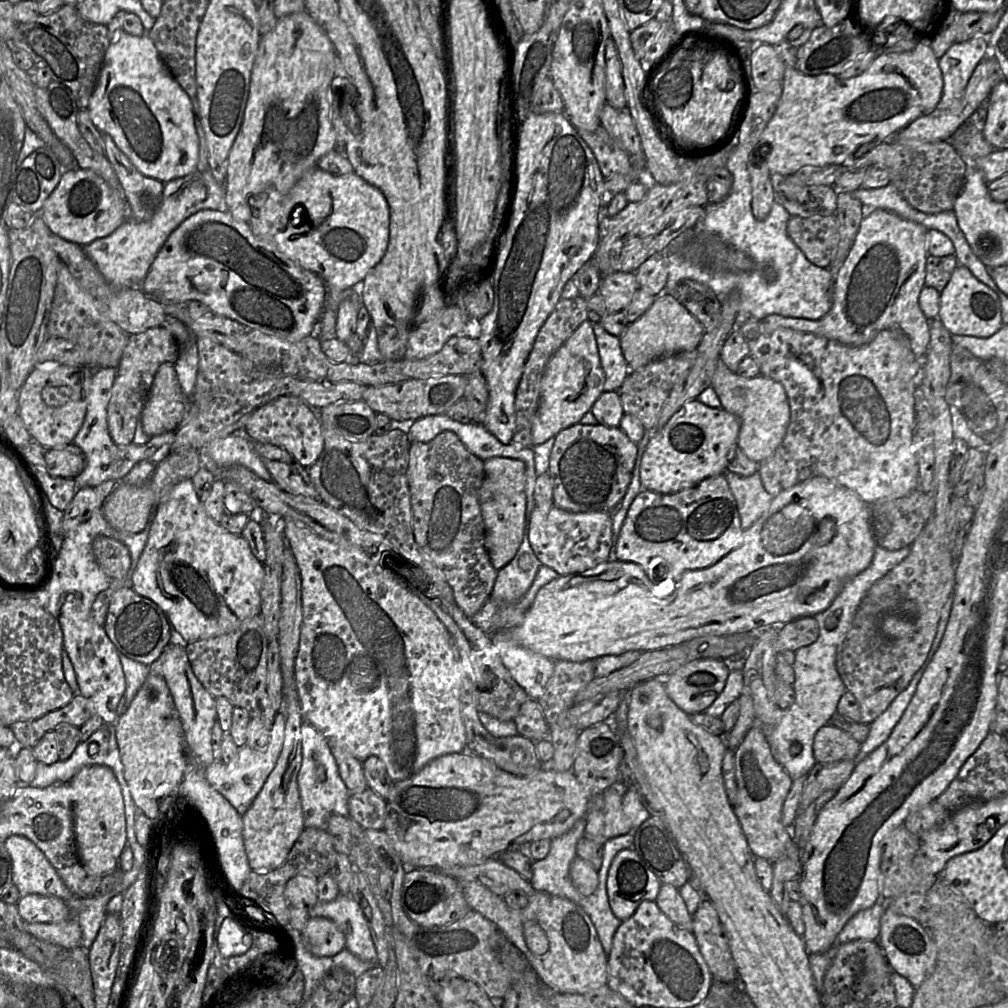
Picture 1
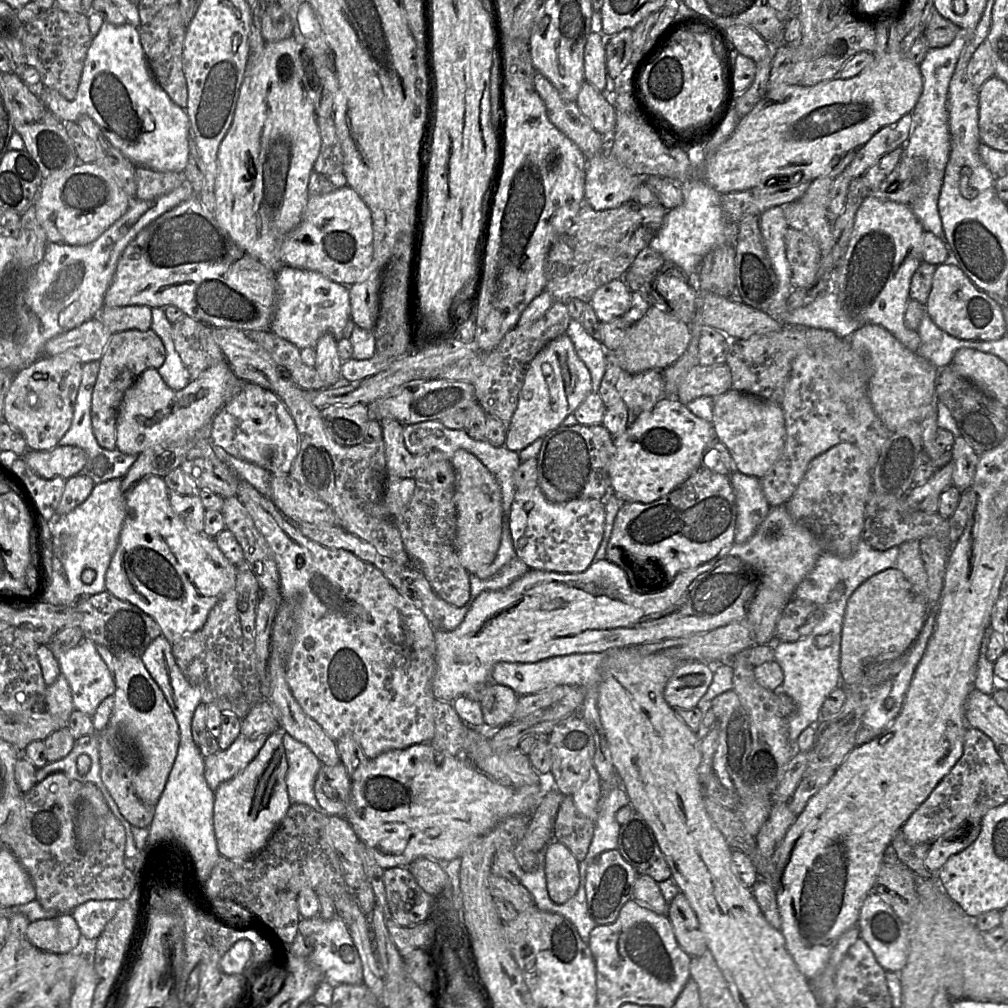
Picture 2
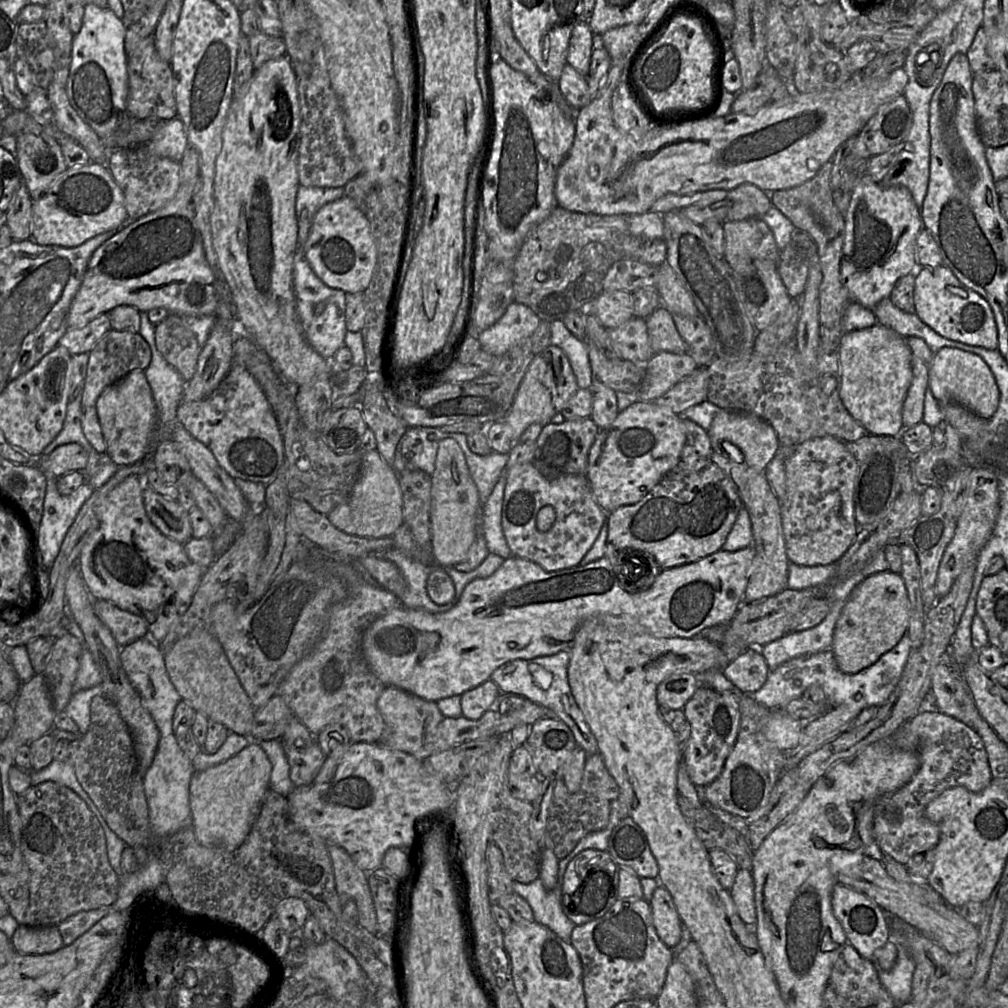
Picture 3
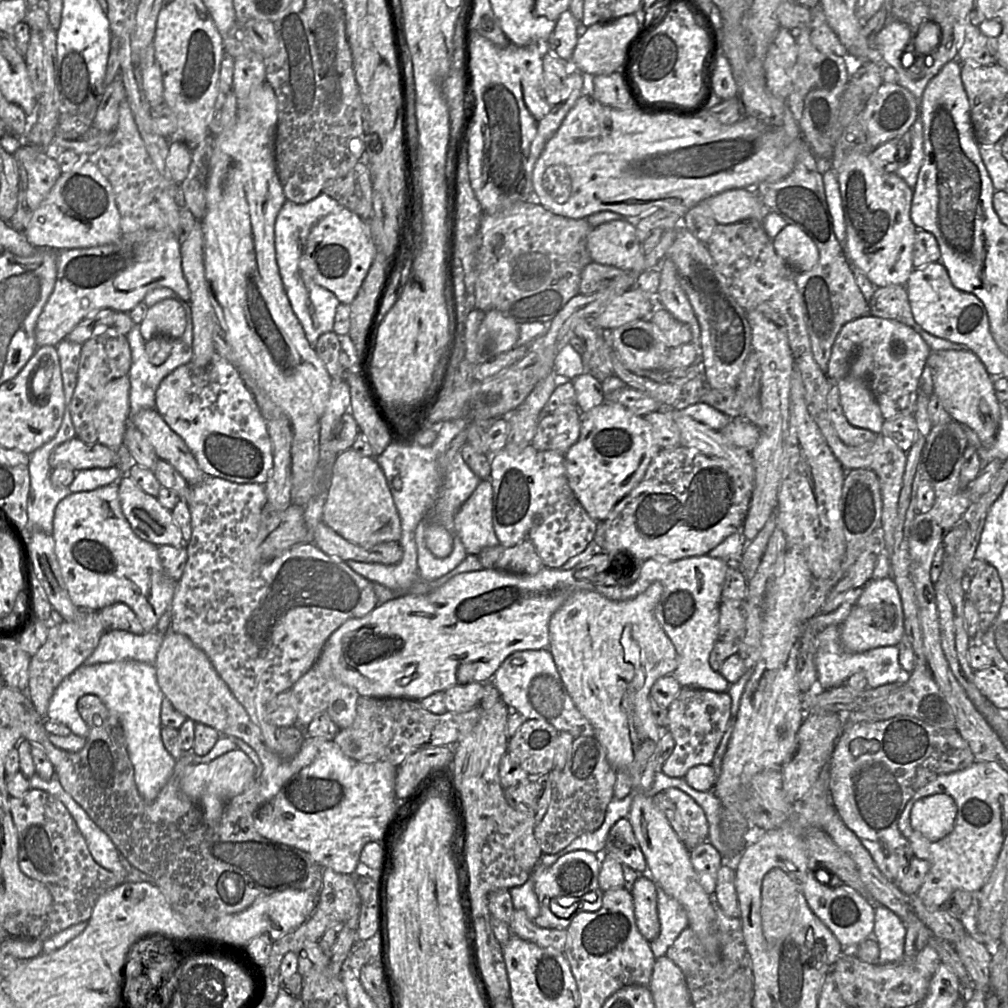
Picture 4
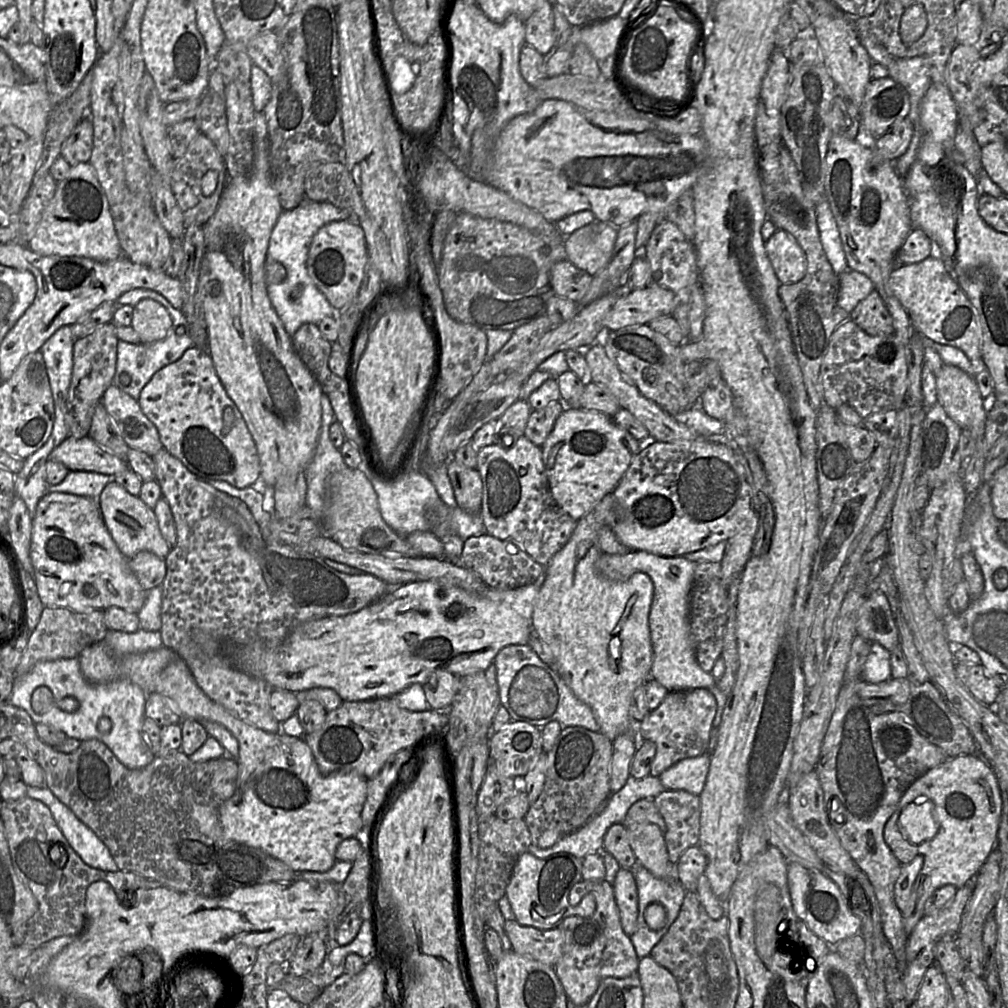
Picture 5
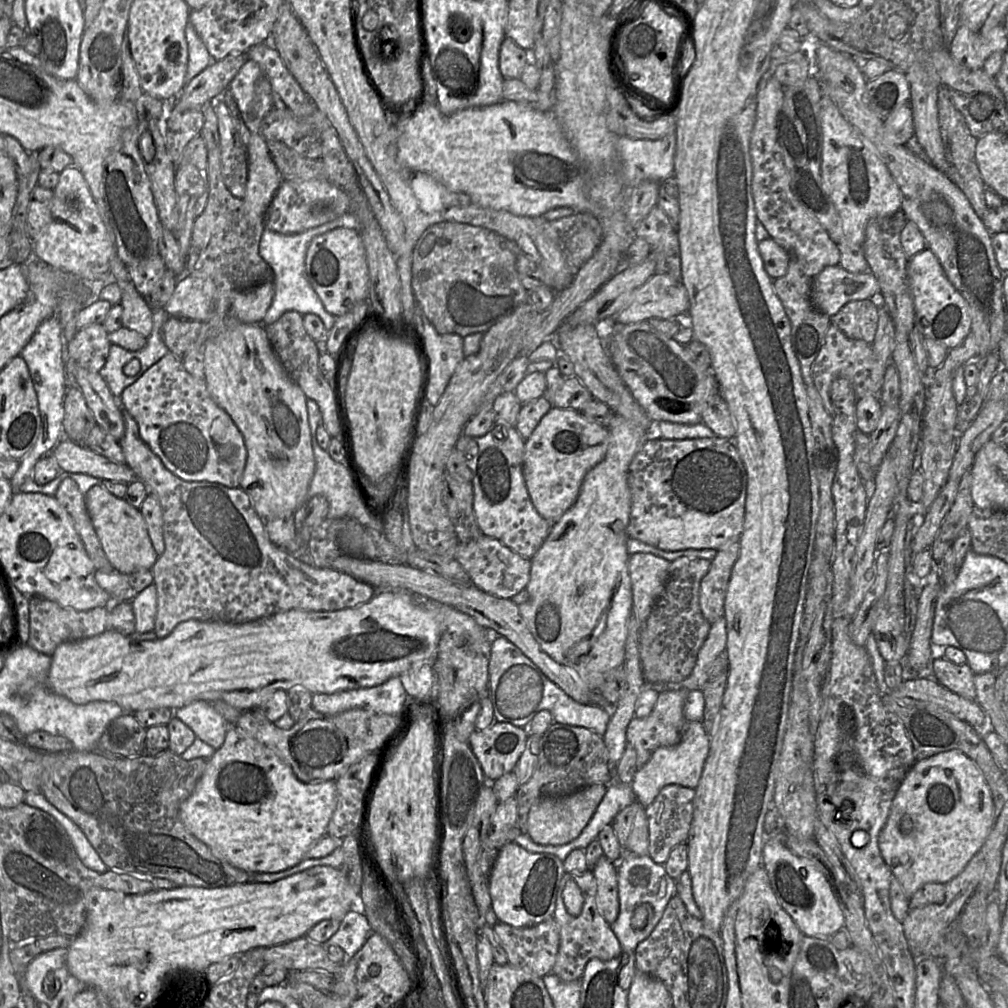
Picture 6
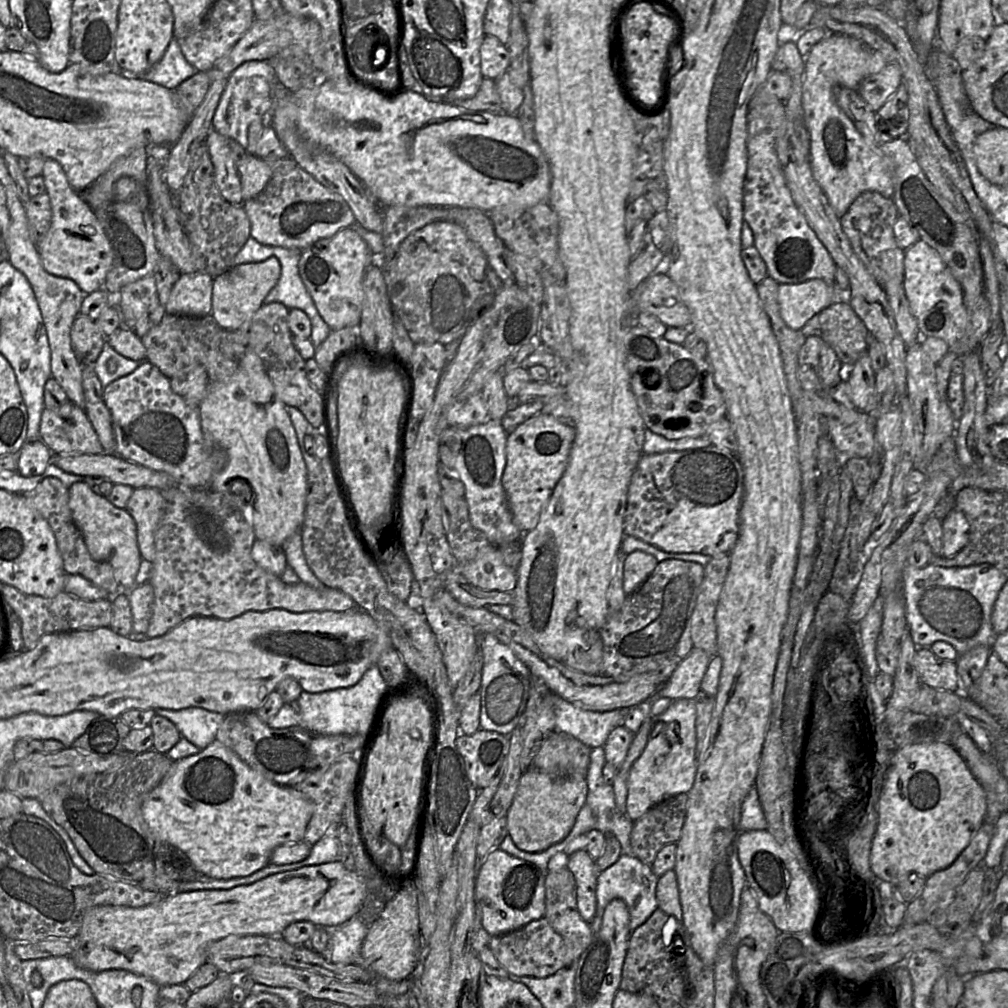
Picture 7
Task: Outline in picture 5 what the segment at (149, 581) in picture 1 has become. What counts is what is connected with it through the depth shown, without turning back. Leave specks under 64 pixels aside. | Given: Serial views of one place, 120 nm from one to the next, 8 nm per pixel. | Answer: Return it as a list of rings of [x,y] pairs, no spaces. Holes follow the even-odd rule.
[[[49,492],[41,498],[32,517],[30,558],[37,591],[45,607],[62,607],[75,612],[105,611],[110,607],[119,607],[138,615],[148,591],[141,586],[130,568],[130,559],[121,553],[109,533],[98,498]]]

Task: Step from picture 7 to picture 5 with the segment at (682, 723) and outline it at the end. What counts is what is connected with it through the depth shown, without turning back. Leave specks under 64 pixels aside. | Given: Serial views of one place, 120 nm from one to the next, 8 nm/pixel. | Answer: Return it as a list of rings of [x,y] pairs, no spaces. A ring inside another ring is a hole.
[[[710,754],[683,759],[663,773],[658,778],[667,790],[684,790],[699,796],[703,791],[710,767]]]

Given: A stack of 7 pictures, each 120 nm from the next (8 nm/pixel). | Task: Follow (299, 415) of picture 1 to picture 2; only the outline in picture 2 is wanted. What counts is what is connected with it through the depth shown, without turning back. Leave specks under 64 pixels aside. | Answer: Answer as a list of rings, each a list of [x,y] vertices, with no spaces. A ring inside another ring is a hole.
[[[247,382],[243,389],[226,401],[210,421],[210,439],[215,446],[226,453],[254,463],[268,470],[272,475],[288,474],[299,451],[299,435],[292,415],[273,392],[262,386]]]

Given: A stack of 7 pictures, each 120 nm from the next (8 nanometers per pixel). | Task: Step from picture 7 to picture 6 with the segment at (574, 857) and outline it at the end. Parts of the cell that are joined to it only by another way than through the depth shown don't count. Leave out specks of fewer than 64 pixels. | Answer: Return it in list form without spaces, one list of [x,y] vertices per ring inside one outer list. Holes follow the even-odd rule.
[[[605,857],[591,868],[597,884],[595,903],[598,912],[610,924],[619,914],[617,864]]]

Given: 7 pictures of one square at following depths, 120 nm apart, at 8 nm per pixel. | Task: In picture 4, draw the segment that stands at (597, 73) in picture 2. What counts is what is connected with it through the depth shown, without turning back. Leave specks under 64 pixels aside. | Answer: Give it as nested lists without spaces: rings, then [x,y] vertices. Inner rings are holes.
[[[568,10],[563,12],[546,42],[544,51],[568,63],[579,38],[577,27],[577,21],[571,12]]]

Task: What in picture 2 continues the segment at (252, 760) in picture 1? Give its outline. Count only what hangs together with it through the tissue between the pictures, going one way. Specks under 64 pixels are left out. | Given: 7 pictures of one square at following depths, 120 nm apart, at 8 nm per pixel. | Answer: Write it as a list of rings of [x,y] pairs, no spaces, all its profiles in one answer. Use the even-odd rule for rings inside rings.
[[[241,733],[227,750],[205,757],[205,778],[209,786],[215,791],[222,783],[234,778],[242,772],[258,755],[268,737],[268,735],[264,735],[256,739],[251,739]]]

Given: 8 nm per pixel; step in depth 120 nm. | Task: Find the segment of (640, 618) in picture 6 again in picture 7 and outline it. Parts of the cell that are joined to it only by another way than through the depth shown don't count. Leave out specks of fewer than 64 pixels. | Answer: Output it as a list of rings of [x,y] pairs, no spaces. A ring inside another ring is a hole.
[[[642,551],[626,555],[623,569],[623,589],[626,595],[635,592],[654,571],[657,564],[657,559]]]

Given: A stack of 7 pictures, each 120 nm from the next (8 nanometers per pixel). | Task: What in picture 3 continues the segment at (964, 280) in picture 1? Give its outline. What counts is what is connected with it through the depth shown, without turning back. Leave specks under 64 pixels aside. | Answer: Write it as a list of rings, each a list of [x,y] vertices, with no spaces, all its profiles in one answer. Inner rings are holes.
[[[945,265],[925,266],[919,272],[915,279],[914,305],[915,314],[941,336],[986,349],[998,348],[997,326],[990,304],[964,286]]]

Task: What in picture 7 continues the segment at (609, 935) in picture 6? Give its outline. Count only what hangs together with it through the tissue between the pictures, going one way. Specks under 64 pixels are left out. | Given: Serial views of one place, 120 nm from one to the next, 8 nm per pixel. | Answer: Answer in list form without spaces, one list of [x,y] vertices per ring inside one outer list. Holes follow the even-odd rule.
[[[568,869],[549,871],[545,880],[544,918],[559,934],[566,948],[566,963],[575,964],[593,939],[593,929],[578,912],[576,904],[576,884],[573,874]]]

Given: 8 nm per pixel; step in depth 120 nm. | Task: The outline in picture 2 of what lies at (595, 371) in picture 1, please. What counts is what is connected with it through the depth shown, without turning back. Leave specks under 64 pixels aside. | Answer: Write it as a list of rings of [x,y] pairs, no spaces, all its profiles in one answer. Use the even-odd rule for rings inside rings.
[[[564,334],[551,341],[530,363],[519,395],[517,408],[507,427],[505,447],[511,451],[520,452],[535,440],[543,439],[549,432],[559,428],[591,392],[590,372],[577,355],[571,339]]]

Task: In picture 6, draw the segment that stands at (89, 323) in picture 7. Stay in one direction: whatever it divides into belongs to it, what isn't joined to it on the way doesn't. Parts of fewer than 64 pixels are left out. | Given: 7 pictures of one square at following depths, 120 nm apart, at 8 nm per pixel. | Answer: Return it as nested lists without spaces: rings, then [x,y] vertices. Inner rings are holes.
[[[91,324],[78,329],[66,345],[66,358],[77,366],[99,373],[104,367],[111,342],[102,324]]]

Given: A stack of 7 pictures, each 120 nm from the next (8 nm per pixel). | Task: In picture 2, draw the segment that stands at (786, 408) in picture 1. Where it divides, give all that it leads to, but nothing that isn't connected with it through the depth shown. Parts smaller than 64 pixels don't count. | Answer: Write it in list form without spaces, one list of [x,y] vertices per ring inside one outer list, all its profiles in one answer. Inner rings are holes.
[[[731,389],[713,399],[712,424],[716,439],[729,450],[737,472],[760,480],[774,466],[785,445],[782,406]]]

